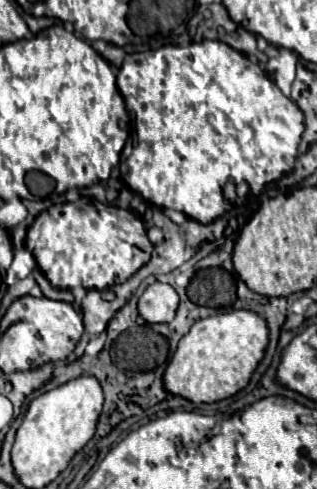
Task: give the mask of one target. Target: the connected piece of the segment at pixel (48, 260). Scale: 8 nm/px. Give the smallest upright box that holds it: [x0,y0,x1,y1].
[25,197,153,291]

